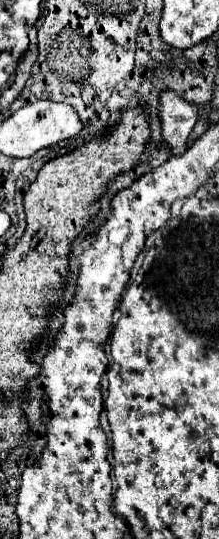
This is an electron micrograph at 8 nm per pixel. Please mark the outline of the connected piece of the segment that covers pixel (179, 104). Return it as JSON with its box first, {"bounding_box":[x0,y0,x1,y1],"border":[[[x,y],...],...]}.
{"bounding_box":[158,89,198,155],"border":[[[166,89],[160,93],[158,117],[162,123],[162,137],[172,149],[172,155],[182,155],[186,151],[186,139],[196,125],[198,107]]]}

